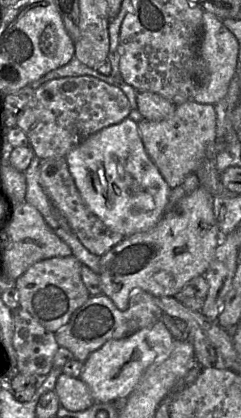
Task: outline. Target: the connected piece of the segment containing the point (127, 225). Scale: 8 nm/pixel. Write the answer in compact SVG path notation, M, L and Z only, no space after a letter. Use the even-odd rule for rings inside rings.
M129 116L88 136L65 157L87 207L124 237L151 229L166 213L171 188L148 155L137 122Z

